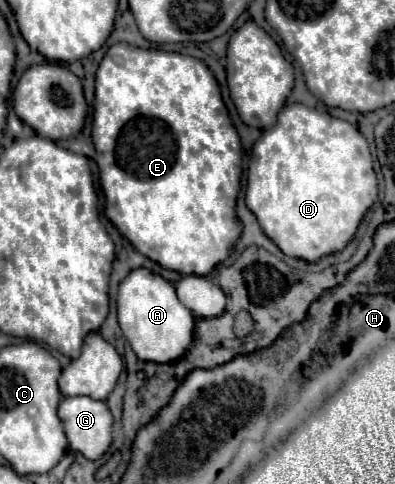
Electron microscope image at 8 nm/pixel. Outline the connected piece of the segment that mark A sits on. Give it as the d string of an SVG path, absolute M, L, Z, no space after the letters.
M145 268L129 272L129 276L119 284L117 312L121 332L139 360L149 360L155 364L175 362L193 344L195 316L183 308L183 304L179 304L171 282Z

